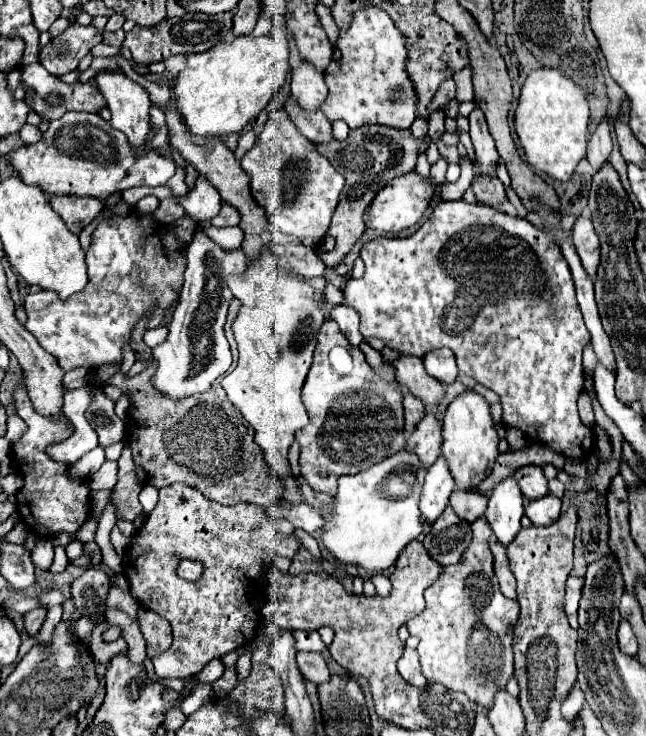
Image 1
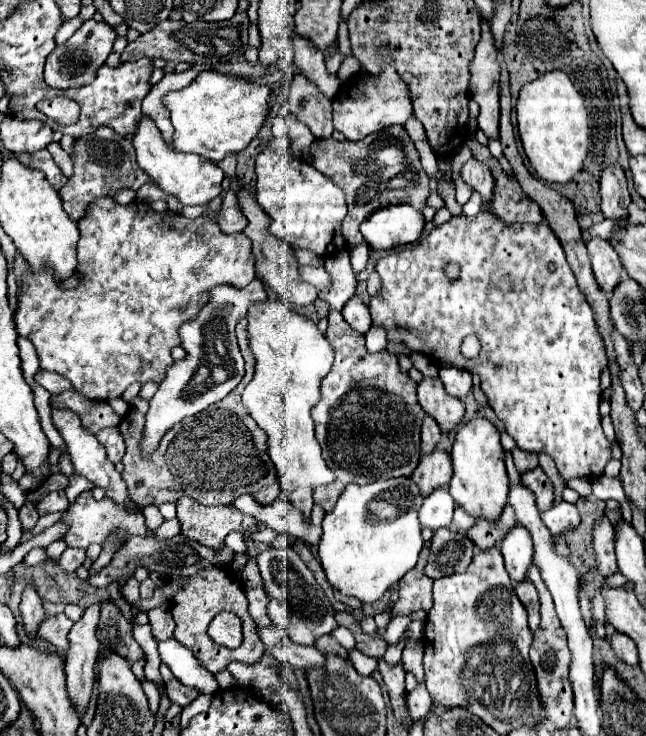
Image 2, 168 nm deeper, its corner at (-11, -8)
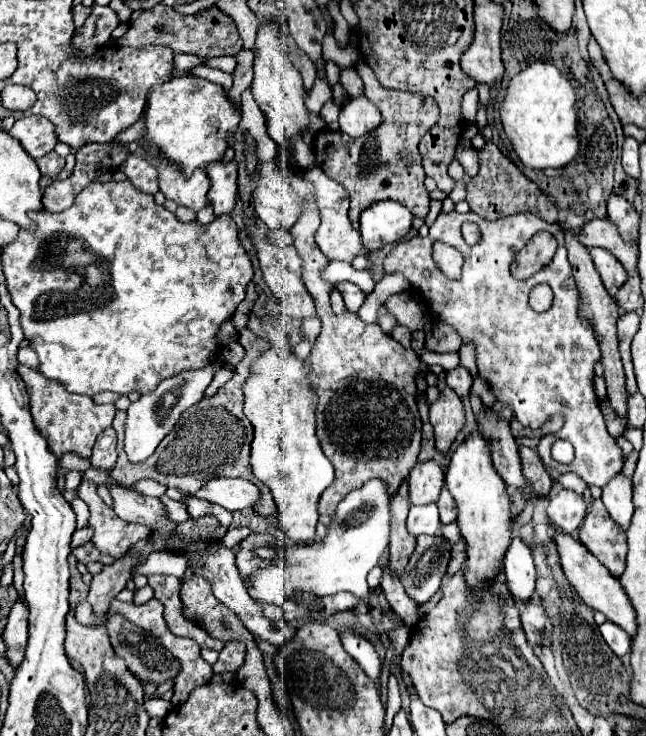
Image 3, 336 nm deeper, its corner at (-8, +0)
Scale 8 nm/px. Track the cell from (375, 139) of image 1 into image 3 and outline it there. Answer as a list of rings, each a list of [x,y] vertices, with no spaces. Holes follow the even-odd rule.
[[[363,60],[357,62],[355,70],[365,84],[365,96],[379,104],[383,124],[361,138],[349,138],[343,132],[321,130],[315,136],[313,144],[317,164],[329,178],[339,182],[347,190],[351,200],[351,222],[357,222],[359,214],[365,208],[381,200],[395,200],[409,208],[413,216],[425,218],[429,214],[429,192],[423,186],[425,172],[417,144],[421,136],[437,122],[437,102],[429,96],[383,88],[373,70]]]

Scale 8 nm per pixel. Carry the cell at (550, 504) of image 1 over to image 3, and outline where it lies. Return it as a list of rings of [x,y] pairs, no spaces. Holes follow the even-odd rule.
[[[559,488],[553,494],[553,498],[549,498],[547,514],[555,526],[565,530],[567,534],[573,534],[579,528],[579,524],[583,522],[585,514],[587,514],[587,506],[579,494]]]

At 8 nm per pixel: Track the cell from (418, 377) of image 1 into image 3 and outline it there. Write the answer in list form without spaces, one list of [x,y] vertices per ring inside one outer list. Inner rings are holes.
[[[443,388],[441,398],[433,406],[429,406],[429,416],[435,428],[437,450],[445,456],[465,424],[461,398],[455,392],[451,392],[451,388]]]

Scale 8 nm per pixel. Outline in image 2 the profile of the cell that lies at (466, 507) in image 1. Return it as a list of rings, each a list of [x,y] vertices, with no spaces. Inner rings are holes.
[[[456,506],[456,510],[454,510],[454,520],[452,520],[452,524],[450,524],[450,530],[464,534],[464,532],[468,532],[476,522],[478,522],[478,518],[470,516],[470,514],[464,512],[460,506]]]

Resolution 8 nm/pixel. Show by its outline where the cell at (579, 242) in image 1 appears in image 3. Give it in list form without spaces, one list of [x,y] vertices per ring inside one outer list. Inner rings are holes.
[[[591,248],[589,252],[591,252],[595,268],[601,274],[601,280],[607,290],[619,288],[627,282],[627,272],[625,272],[625,268],[621,268],[621,262],[613,254],[605,252],[603,248]]]

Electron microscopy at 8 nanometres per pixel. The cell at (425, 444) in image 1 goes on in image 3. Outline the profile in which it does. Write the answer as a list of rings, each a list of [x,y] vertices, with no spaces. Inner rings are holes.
[[[419,462],[409,474],[409,498],[411,504],[431,504],[437,502],[443,488],[445,470],[435,462]]]

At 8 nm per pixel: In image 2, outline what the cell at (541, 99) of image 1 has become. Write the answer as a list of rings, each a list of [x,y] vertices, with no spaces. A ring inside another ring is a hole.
[[[554,70],[526,84],[518,96],[516,116],[524,152],[540,180],[556,184],[572,182],[588,156],[590,126],[584,100],[570,78],[564,72]]]

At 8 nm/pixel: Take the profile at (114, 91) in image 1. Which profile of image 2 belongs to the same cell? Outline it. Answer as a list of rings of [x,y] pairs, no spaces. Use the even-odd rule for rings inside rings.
[[[144,116],[136,124],[136,132],[132,136],[132,144],[136,148],[136,158],[138,166],[158,184],[164,192],[174,194],[184,206],[204,206],[208,204],[214,196],[220,194],[220,184],[224,180],[224,172],[212,164],[210,160],[200,160],[196,154],[182,154],[174,152],[160,136],[160,130],[152,120],[144,120]]]

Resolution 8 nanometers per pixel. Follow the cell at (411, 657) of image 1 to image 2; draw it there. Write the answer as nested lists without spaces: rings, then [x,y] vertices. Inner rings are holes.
[[[418,684],[410,694],[408,694],[408,712],[410,716],[426,716],[432,710],[432,696],[426,690],[426,684]]]

